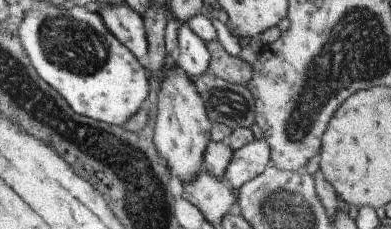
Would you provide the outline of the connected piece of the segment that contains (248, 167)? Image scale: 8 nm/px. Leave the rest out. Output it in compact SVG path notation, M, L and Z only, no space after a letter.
M265 138L256 139L234 153L225 177L232 188L242 188L244 184L260 176L272 164L271 148Z

